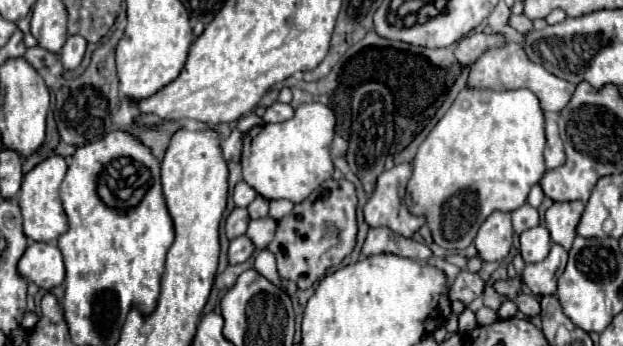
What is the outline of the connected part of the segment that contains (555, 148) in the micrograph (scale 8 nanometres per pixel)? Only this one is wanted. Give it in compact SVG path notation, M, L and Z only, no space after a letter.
M553 119L545 121L545 133L547 133L545 163L547 163L547 169L557 169L565 163L565 151L563 151L563 143L557 131L557 123Z

